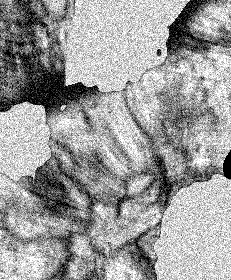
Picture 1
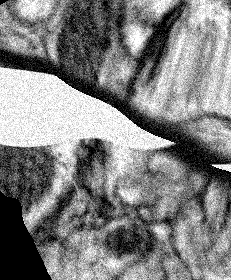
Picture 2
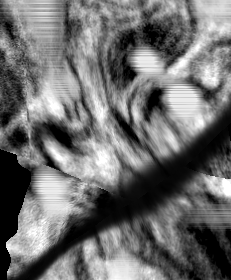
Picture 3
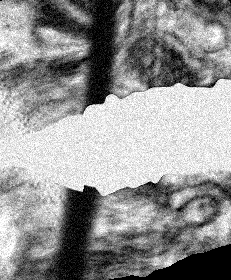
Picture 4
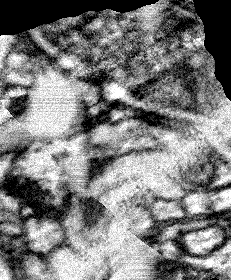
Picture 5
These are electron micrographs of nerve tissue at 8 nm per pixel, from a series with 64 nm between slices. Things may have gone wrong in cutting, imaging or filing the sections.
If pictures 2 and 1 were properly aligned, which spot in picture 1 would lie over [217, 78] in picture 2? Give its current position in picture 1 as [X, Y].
[218, 99]

